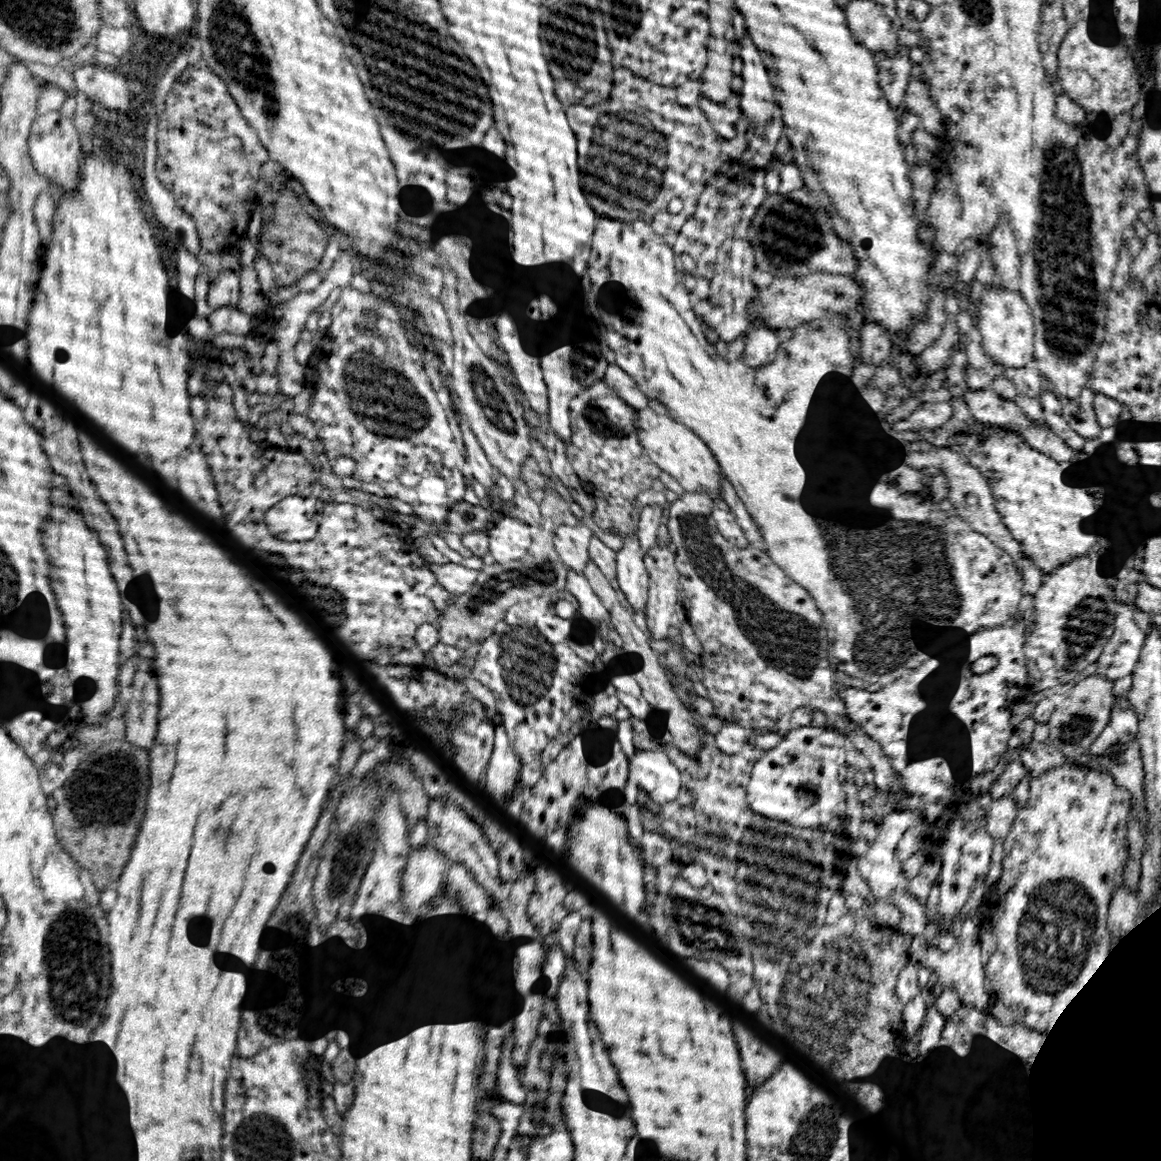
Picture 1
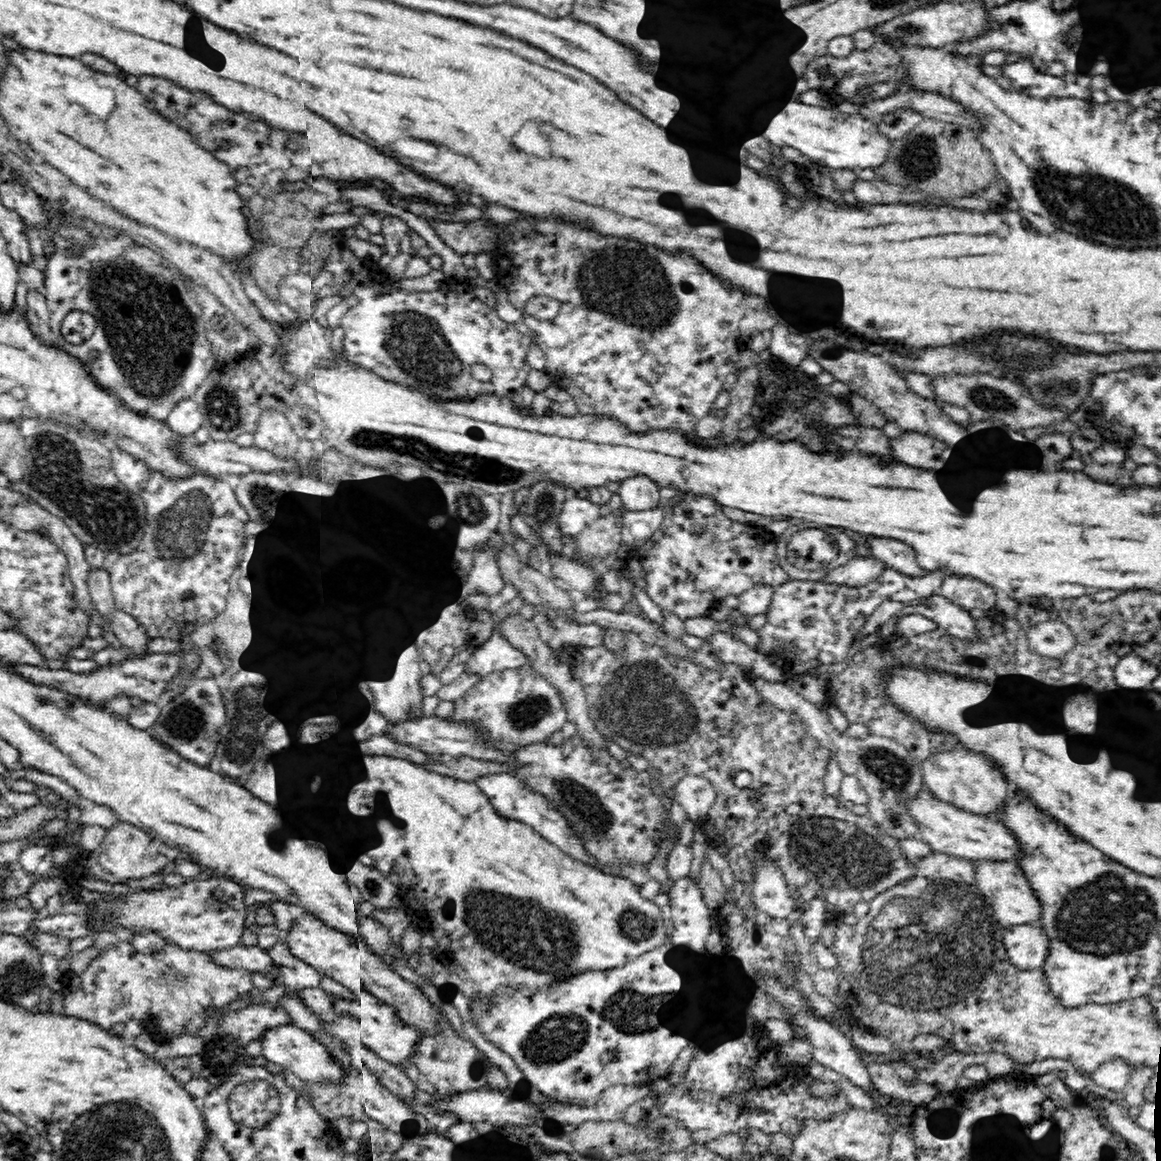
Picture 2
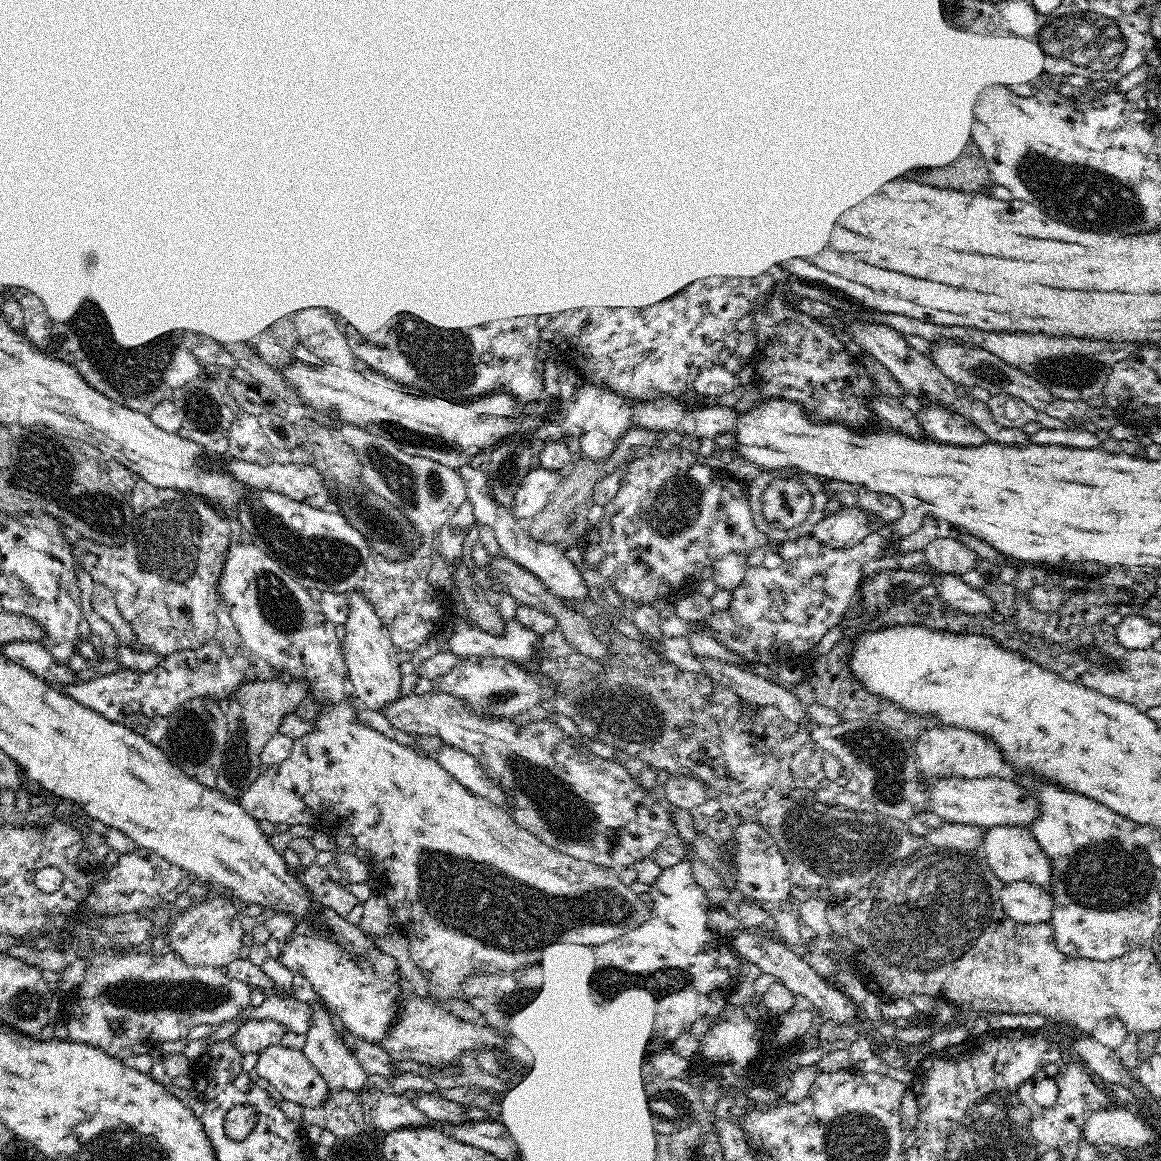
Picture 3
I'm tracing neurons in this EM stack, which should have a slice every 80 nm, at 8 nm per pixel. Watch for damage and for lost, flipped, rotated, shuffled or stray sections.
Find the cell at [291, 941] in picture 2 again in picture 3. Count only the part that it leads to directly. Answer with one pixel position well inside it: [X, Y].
[349, 975]

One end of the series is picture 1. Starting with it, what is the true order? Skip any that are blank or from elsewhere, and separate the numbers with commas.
1, 3, 2

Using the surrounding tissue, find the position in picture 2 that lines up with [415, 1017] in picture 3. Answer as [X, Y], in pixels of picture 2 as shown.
[453, 1052]

